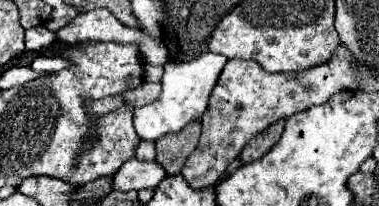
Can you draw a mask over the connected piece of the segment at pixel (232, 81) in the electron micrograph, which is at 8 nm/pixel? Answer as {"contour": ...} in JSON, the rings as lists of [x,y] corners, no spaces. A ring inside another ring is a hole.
{"contour":[[[339,44],[335,56],[321,66],[299,72],[265,72],[253,60],[229,60],[211,92],[209,108],[201,120],[203,130],[197,148],[187,158],[181,176],[193,190],[215,186],[225,174],[227,166],[239,156],[243,146],[259,132],[281,118],[289,118],[315,104],[325,104],[333,94],[343,90],[357,90],[355,68],[351,68],[349,50]]]}

